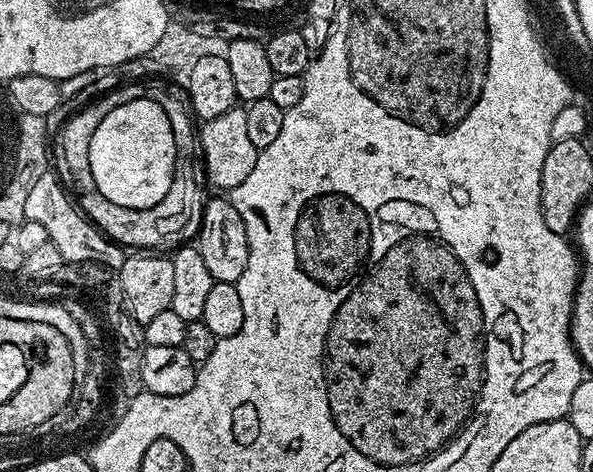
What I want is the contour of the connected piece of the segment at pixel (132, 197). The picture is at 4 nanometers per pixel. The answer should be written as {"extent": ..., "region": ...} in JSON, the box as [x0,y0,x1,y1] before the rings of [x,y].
{"extent":[88,96,174,209],"region":[[[147,96],[114,108],[114,114],[102,122],[102,130],[92,132],[88,157],[91,161],[95,190],[124,208],[151,209],[168,196],[174,179],[174,137],[172,124]]]}

